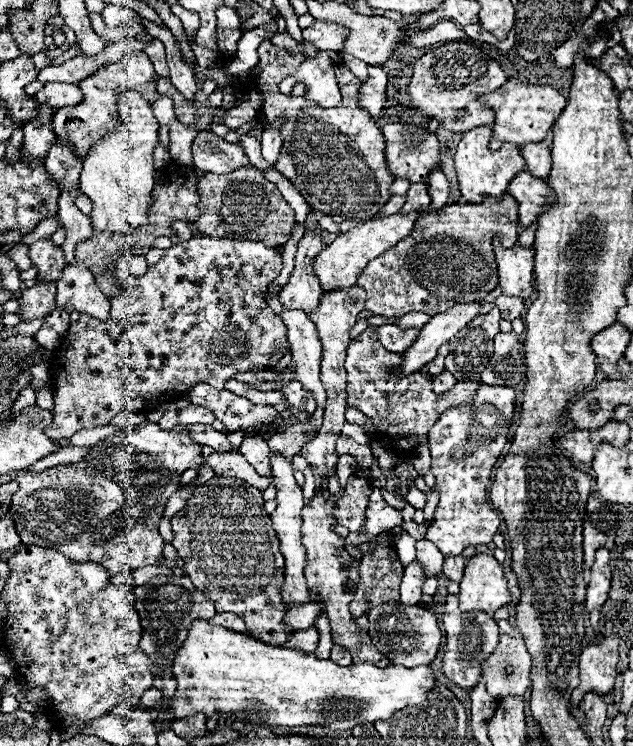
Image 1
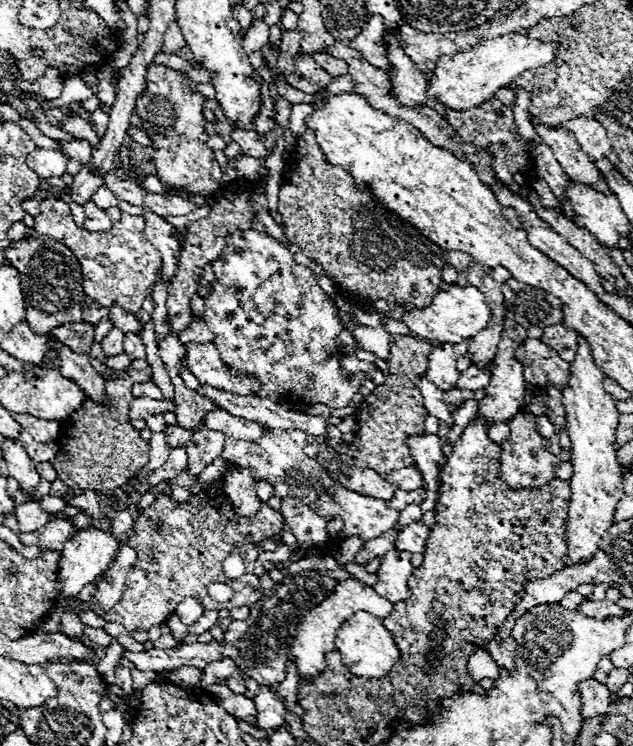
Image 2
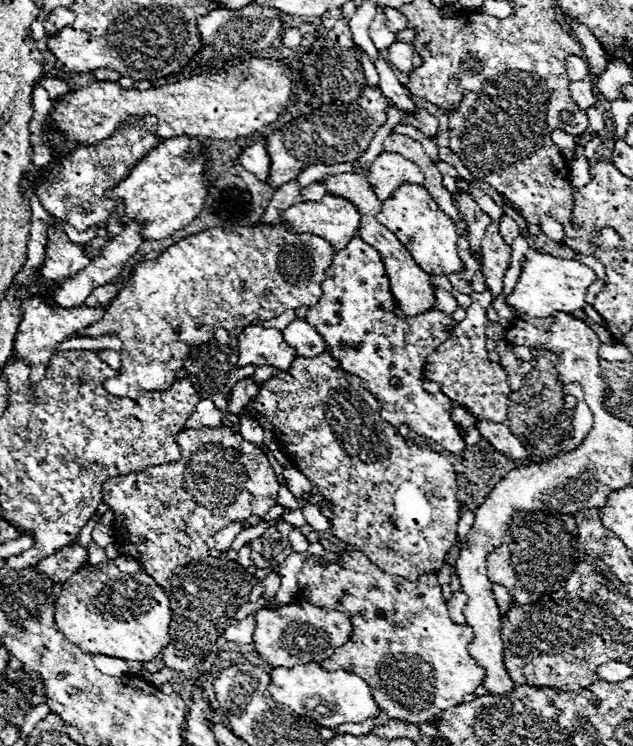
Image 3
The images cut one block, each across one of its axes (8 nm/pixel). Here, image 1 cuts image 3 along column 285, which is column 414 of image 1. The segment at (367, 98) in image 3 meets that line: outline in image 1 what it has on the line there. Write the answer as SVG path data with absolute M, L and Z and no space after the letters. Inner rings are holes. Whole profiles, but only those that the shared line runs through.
M386 124L382 128L382 134L384 134L384 140L386 140L384 156L386 156L388 170L392 172L392 176L404 178L410 184L416 184L416 182L424 182L432 168L438 168L440 144L438 144L436 132L430 132L428 128L408 126L408 124Z

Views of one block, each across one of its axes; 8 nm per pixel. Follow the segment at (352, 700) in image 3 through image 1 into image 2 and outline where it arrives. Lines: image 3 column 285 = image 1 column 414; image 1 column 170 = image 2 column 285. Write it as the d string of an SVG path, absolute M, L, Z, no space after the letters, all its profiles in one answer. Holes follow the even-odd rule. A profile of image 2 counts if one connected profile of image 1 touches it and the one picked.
M260 686L256 696L254 696L254 704L256 704L256 710L258 710L256 722L262 730L276 728L276 726L284 724L284 714L286 714L284 700L278 698L272 688Z

